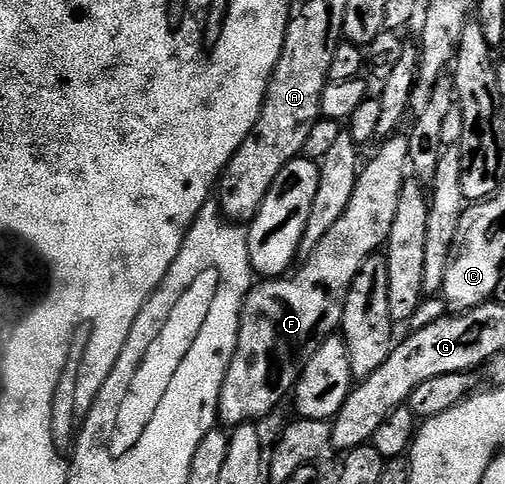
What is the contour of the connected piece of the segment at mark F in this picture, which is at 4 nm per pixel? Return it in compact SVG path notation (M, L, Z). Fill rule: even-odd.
M392 135L380 145L383 146L360 168L349 207L329 227L325 239L317 243L303 266L300 264L286 279L260 280L247 292L239 316L237 347L225 383L221 383L218 420L224 426L255 423L258 417L273 412L283 396L294 390L303 364L316 347L342 326L345 299L353 279L361 271L361 263L386 246L397 215L397 199L401 199L403 182L409 177L406 136Z

